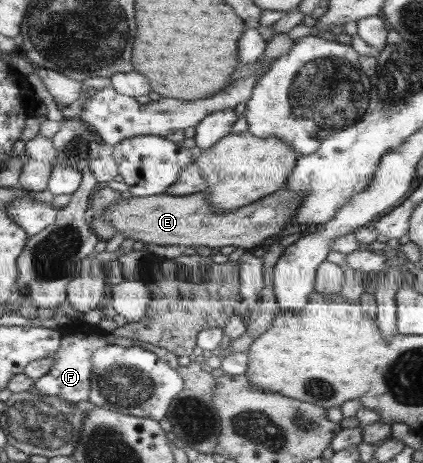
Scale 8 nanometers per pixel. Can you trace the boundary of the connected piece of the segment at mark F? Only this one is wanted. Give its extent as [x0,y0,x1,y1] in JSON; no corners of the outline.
[33,319,110,403]

